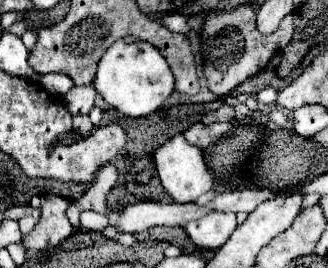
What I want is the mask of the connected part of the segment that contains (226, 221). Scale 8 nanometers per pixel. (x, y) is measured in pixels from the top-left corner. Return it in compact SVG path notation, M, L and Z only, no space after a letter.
M212 212L204 218L190 220L186 224L188 238L202 250L218 250L226 244L226 240L236 230L236 214L224 214L224 212Z

